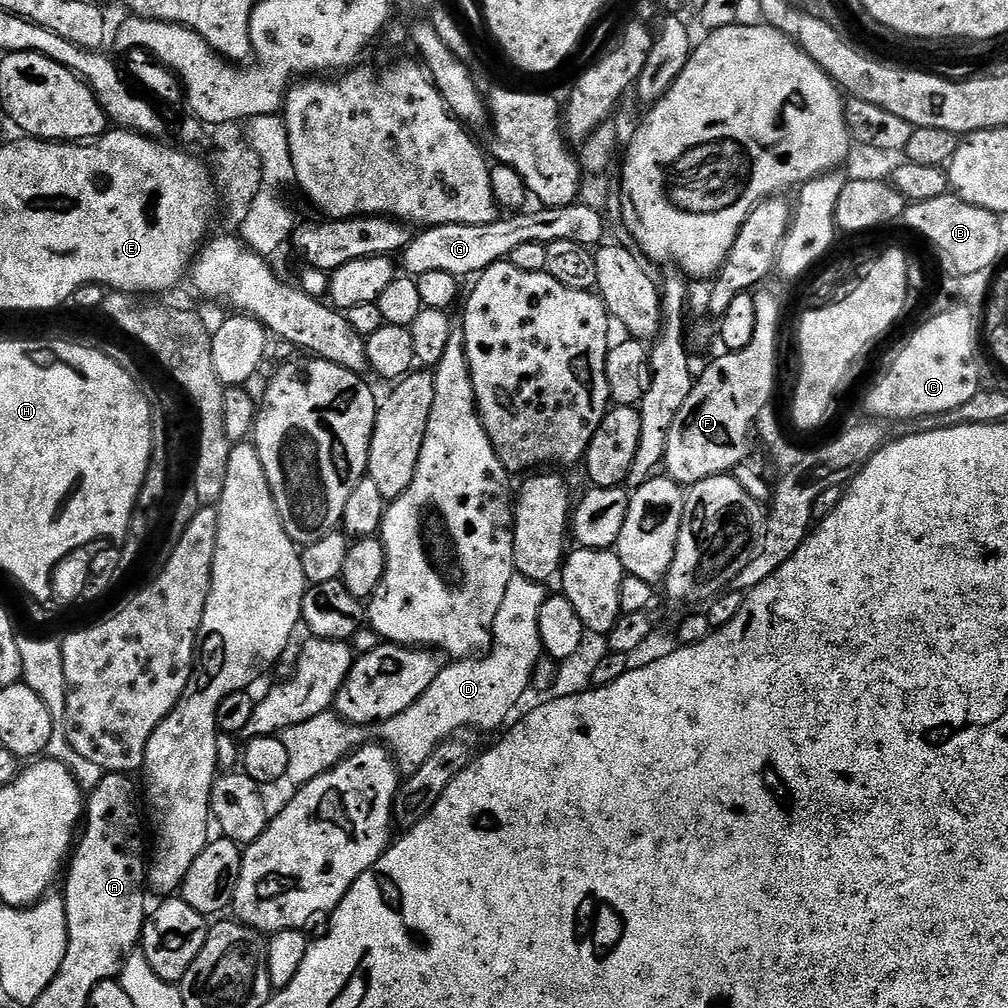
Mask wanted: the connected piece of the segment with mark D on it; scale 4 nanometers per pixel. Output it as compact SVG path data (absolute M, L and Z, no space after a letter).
M519 574L512 576L510 586L506 586L506 598L502 598L502 606L498 606L498 618L492 627L494 643L487 655L483 658L469 658L449 663L449 668L448 665L441 667L438 678L430 682L430 690L426 690L426 694L422 694L422 698L418 698L414 706L410 706L394 718L383 721L379 729L381 730L379 739L387 745L397 765L405 773L411 774L420 768L422 762L426 762L426 758L430 758L430 754L434 754L434 750L440 744L459 733L456 732L459 728L501 727L500 729L503 729L509 723L508 715L515 710L516 703L523 698L524 691L527 688L529 690L533 683L533 672L542 660L538 616L549 595L549 589L545 585Z

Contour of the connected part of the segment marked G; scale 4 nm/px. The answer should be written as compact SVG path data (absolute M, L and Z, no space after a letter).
M581 202L561 208L541 207L540 212L528 211L509 215L509 220L497 218L492 224L440 224L437 228L417 231L412 237L412 243L402 253L403 271L413 278L430 274L434 270L446 270L446 274L454 274L457 278L472 278L490 266L507 261L512 252L526 242L547 245L554 242L578 242L585 246L596 246L604 240L605 213Z

